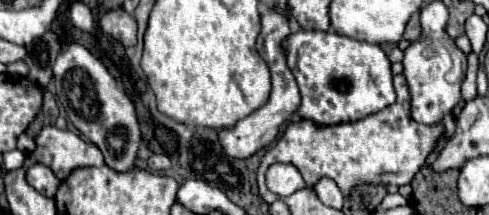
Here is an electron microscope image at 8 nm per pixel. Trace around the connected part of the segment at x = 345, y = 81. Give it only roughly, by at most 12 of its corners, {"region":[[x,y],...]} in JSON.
{"region":[[299,30],[285,40],[301,118],[355,122],[395,102],[369,42]]}

